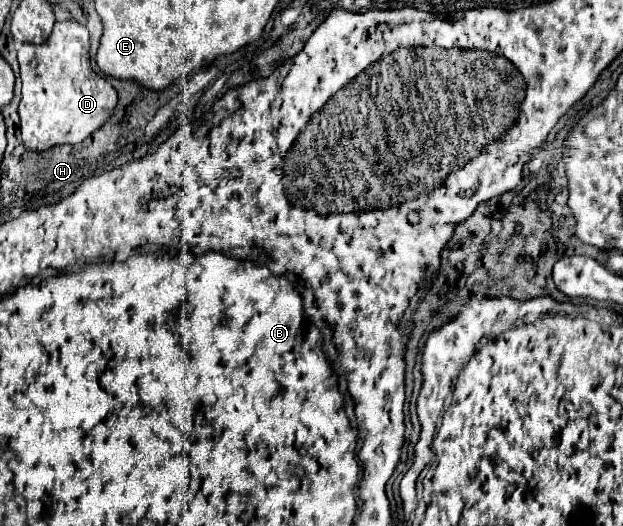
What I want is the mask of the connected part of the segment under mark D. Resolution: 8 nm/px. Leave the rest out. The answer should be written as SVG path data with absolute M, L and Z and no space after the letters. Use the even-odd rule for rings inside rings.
M77 21L55 23L53 33L43 45L21 45L17 59L23 81L19 117L27 149L45 151L55 145L81 143L113 113L117 93L105 77L91 69L89 33Z

